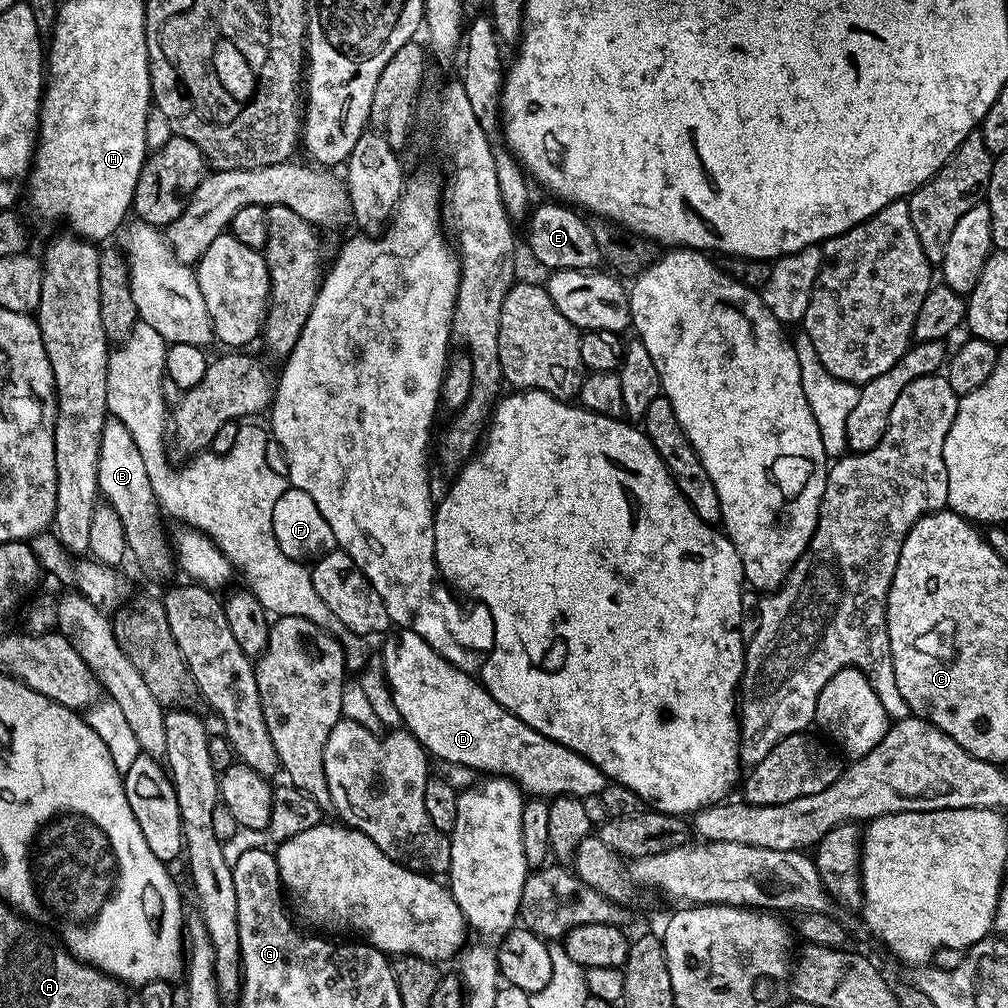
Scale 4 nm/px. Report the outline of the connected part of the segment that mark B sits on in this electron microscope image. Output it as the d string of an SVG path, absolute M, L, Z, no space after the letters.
M116 417L104 421L101 432L98 462L98 491L113 508L123 523L127 549L134 556L143 574L152 580L166 580L175 573L174 552L162 528L162 509L157 502L150 478L147 477L146 462L138 451L126 426Z

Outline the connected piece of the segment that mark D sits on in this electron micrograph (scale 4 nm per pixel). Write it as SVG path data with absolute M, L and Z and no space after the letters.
M401 628L388 638L382 655L392 701L403 727L435 759L437 756L448 764L461 764L484 772L480 774L513 780L532 798L598 796L610 783L594 762L546 738L546 734L538 734L538 730L507 712L479 679L455 668L418 634Z

